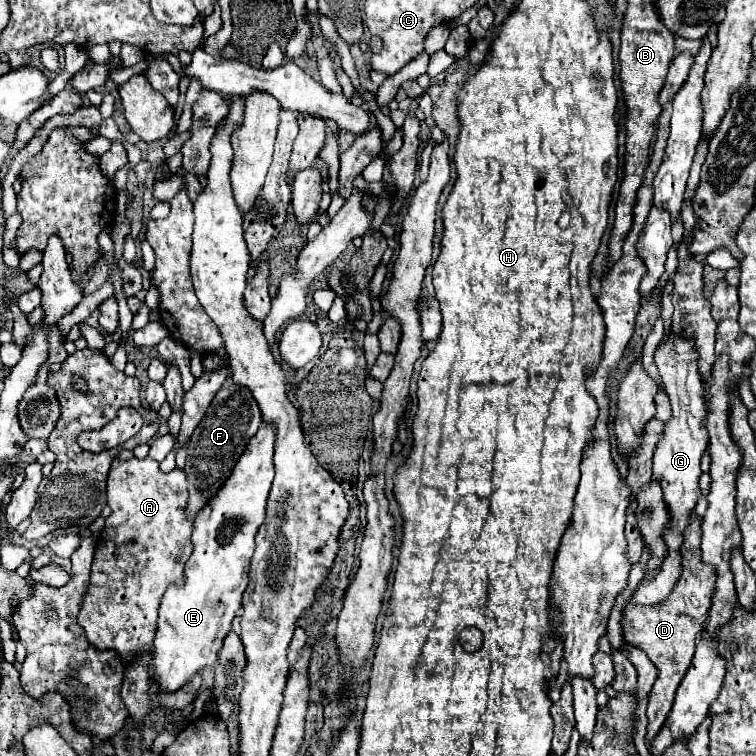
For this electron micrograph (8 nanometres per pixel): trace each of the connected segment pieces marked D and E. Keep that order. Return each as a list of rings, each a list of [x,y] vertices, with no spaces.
[[[693,514],[689,526],[685,526],[685,538],[679,550],[683,574],[675,582],[675,590],[671,590],[669,598],[661,602],[661,606],[633,606],[633,602],[627,602],[623,608],[621,626],[623,626],[625,640],[641,648],[659,670],[659,676],[653,684],[653,690],[649,694],[649,706],[647,706],[647,718],[649,718],[647,746],[659,732],[661,724],[667,720],[667,714],[673,706],[675,690],[691,664],[691,658],[695,652],[695,638],[707,620],[713,590],[715,590],[717,572],[713,570],[713,566],[707,566],[701,560],[701,522],[703,520],[697,514]]]
[[[263,424],[255,438],[249,440],[247,448],[243,450],[237,466],[231,470],[229,478],[217,490],[217,494],[205,504],[205,510],[197,514],[193,522],[193,552],[185,564],[185,584],[183,586],[169,586],[163,594],[159,606],[159,620],[157,620],[157,634],[153,640],[153,674],[151,680],[157,686],[157,692],[175,692],[189,684],[197,672],[217,662],[217,654],[223,646],[225,636],[231,632],[231,622],[241,608],[241,596],[249,584],[249,562],[255,550],[255,534],[265,520],[265,506],[267,496],[273,482],[273,444],[275,434],[271,424]]]

